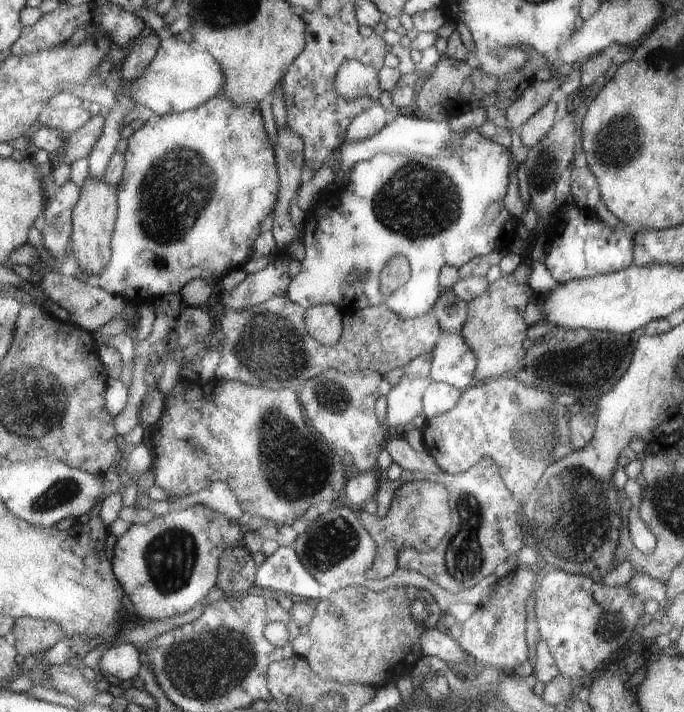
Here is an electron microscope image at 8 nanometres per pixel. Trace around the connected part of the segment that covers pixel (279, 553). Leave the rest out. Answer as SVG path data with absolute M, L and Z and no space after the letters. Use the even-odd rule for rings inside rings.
M293 544L279 547L258 567L255 585L281 590L296 600L320 600L319 582L305 568Z

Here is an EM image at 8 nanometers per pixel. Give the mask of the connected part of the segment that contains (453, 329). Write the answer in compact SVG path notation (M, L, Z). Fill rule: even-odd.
M443 290L431 310L437 319L439 333L459 333L466 319L466 302L450 290Z

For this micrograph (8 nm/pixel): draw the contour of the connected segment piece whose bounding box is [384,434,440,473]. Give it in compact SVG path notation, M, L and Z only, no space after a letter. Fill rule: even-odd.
M393 436L384 448L392 458L392 462L398 464L403 471L423 471L424 473L436 473L440 468L435 464L431 455L425 450L417 452L407 444L401 436Z

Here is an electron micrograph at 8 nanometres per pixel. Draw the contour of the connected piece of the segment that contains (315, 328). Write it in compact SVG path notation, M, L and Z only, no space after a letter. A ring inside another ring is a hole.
M333 303L306 309L306 329L322 345L334 345L343 334L344 312Z

